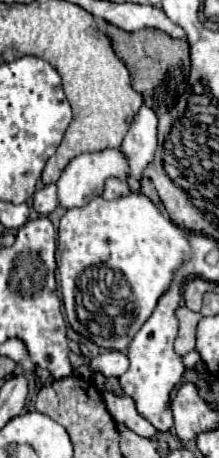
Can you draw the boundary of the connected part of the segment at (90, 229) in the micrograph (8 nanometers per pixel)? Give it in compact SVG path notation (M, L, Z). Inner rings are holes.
M132 188L118 200L96 196L86 206L68 210L57 231L60 286L70 326L102 348L126 350L138 328L150 318L158 298L168 290L178 266L190 258L186 232L162 216L150 198ZM98 292L106 296L106 302L98 302Z

